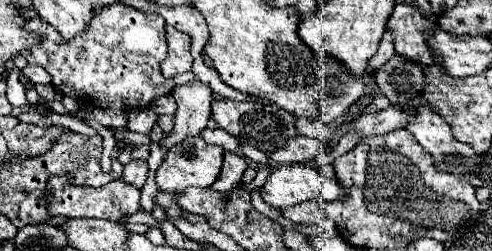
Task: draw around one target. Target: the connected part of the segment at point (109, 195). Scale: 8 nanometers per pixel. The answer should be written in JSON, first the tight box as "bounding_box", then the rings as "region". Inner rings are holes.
{"bounding_box":[45,174,141,220],"region":[[[69,174],[61,176],[51,176],[47,182],[45,190],[45,200],[47,200],[47,212],[49,216],[67,216],[67,218],[105,218],[105,220],[121,220],[127,214],[135,214],[139,206],[139,196],[141,192],[133,188],[131,184],[125,184],[123,180],[109,182],[99,188],[91,186],[75,186],[71,182]]]}

